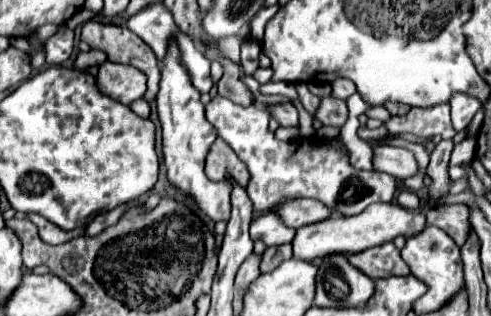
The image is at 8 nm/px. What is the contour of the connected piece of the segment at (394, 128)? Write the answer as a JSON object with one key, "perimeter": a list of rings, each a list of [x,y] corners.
{"perimeter":[[[437,104],[431,108],[411,108],[403,116],[393,116],[385,126],[389,134],[411,132],[411,134],[423,134],[425,138],[437,134],[443,140],[451,140],[457,134],[451,126],[449,104]]]}

